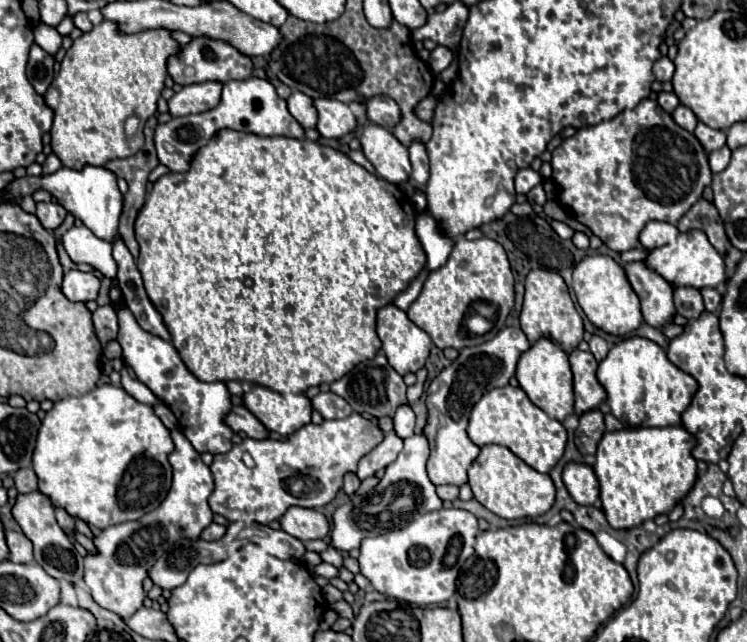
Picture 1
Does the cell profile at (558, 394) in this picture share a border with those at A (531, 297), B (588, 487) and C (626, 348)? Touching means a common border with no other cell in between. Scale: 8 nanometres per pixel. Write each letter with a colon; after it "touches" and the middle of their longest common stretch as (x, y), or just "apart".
A: touches (554, 343)
B: apart
C: apart

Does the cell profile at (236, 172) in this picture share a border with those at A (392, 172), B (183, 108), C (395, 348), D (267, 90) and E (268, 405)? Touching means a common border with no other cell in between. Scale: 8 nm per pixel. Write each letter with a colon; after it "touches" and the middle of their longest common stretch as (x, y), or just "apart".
A: touches (386, 180)
B: apart
C: touches (375, 324)
D: touches (240, 131)
E: touches (277, 391)

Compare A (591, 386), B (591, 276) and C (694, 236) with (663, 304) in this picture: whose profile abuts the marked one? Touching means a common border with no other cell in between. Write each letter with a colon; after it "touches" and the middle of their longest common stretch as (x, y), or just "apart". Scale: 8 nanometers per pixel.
A: apart
B: touches (634, 291)
C: touches (658, 274)

